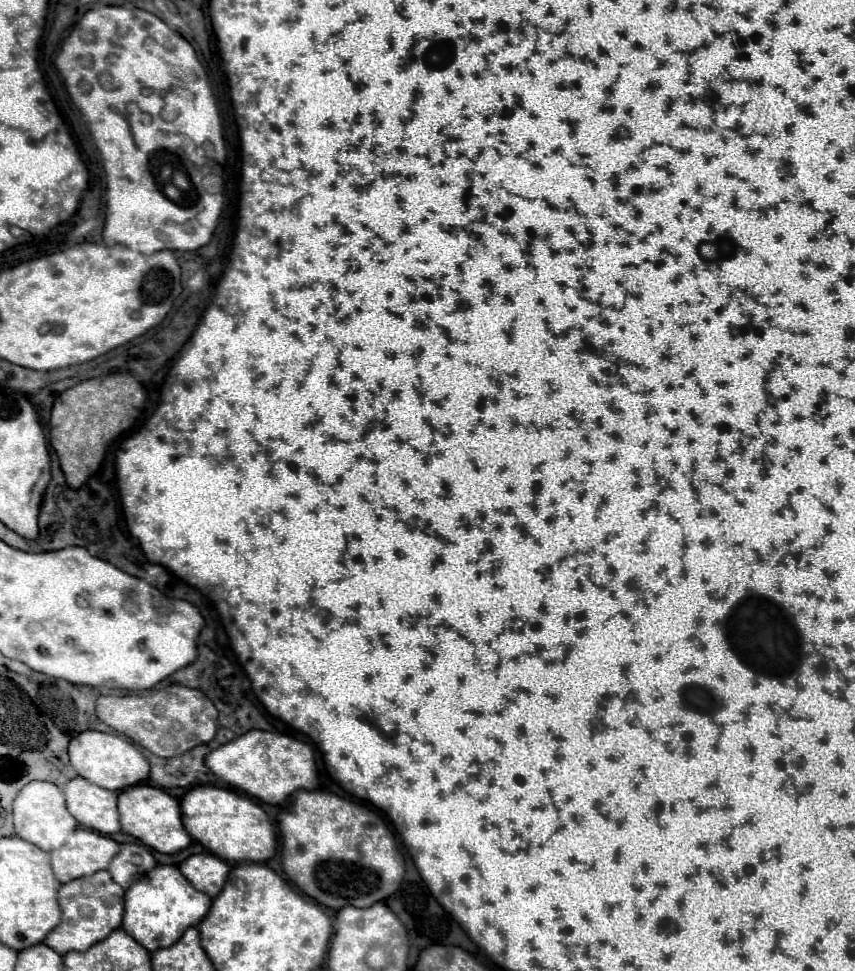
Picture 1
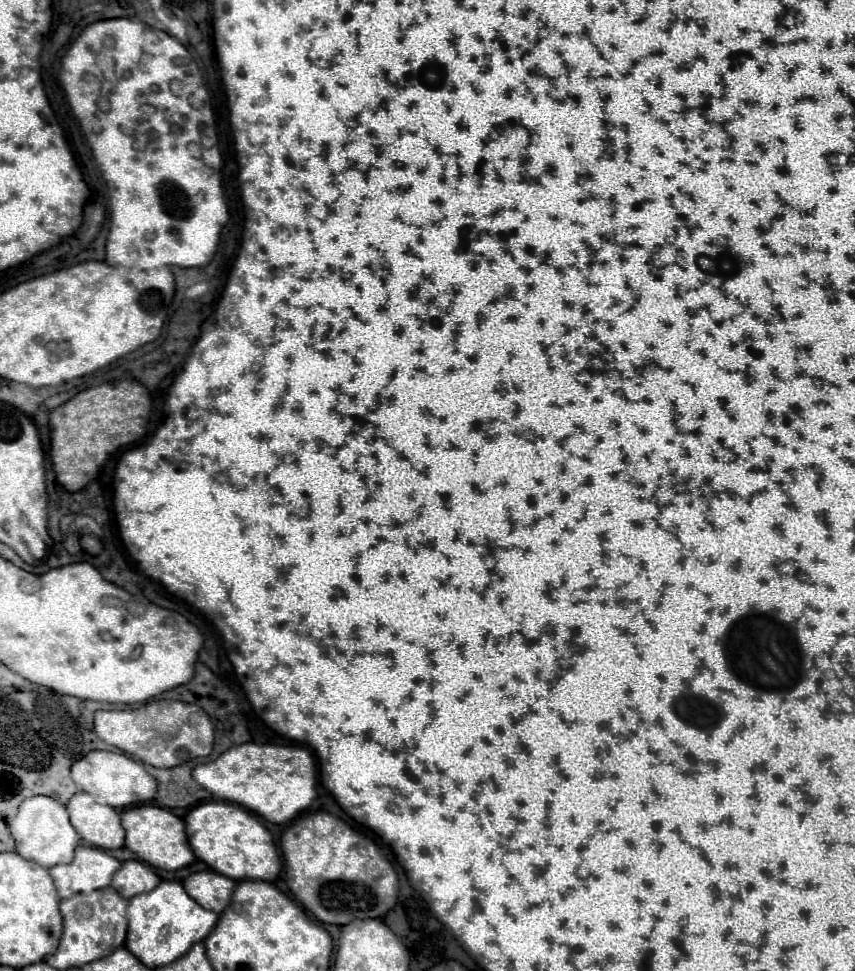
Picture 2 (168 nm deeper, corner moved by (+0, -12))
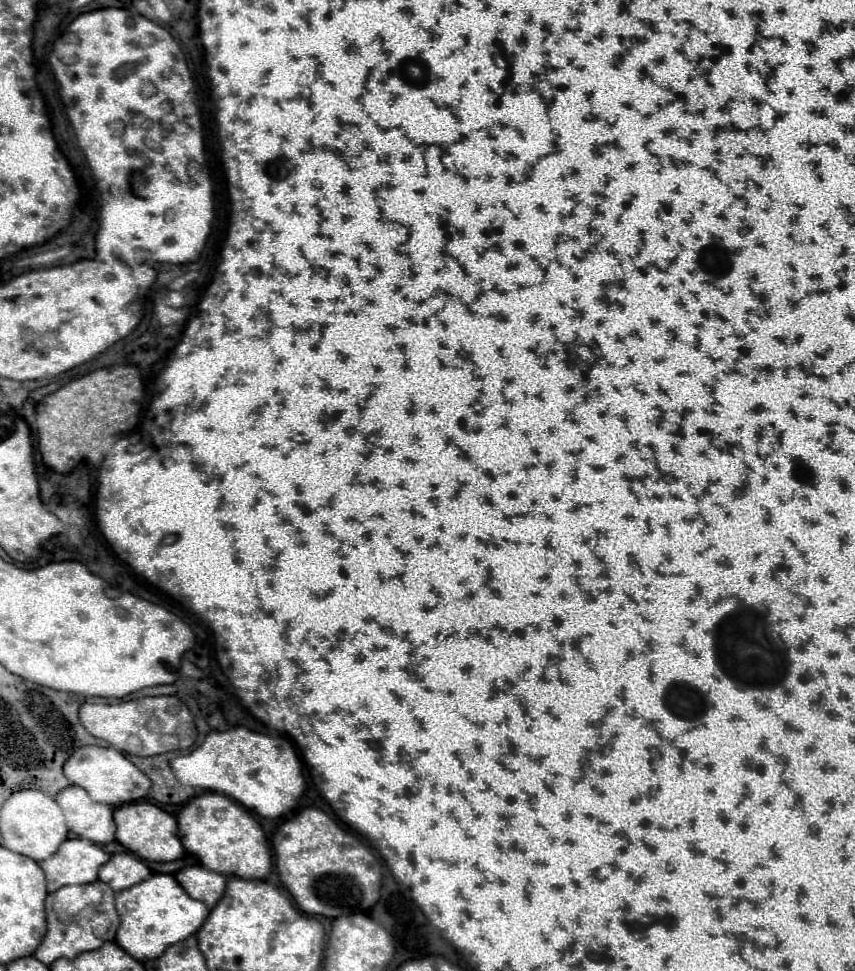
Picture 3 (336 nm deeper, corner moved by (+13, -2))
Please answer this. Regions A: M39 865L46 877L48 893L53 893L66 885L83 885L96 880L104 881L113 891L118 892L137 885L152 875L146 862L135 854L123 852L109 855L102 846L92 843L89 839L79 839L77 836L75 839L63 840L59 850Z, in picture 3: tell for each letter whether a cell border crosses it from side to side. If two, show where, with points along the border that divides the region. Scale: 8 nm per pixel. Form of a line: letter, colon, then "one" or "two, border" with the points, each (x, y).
A: two, border (110, 855), (98, 869), (98, 879)

